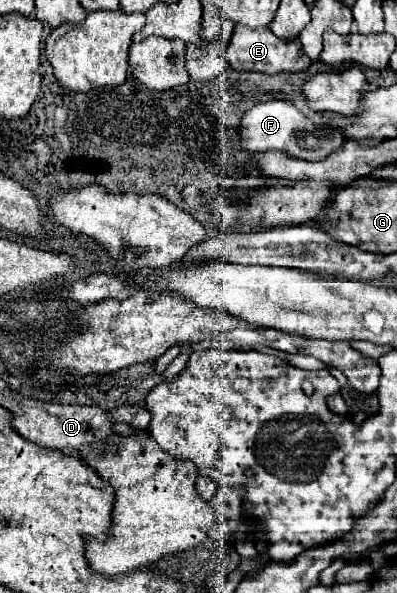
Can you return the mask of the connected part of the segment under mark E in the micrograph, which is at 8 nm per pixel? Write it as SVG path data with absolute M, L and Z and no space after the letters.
M237 24L231 46L227 50L227 60L237 72L263 72L263 74L281 74L281 72L299 72L311 65L311 59L301 54L299 40L281 40L269 28L247 28Z

